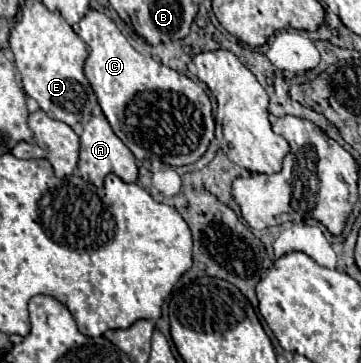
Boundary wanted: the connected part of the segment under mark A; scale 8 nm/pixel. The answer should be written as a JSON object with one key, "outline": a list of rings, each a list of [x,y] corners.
{"outline":[[[96,116],[90,118],[84,126],[84,132],[80,136],[80,162],[78,162],[78,170],[82,172],[82,164],[88,176],[88,182],[92,182],[94,186],[100,188],[100,184],[104,182],[106,174],[116,174],[118,178],[122,178],[124,182],[136,182],[138,178],[138,168],[136,168],[136,158],[134,154],[128,150],[128,146],[112,132],[108,120],[104,116]]]}

